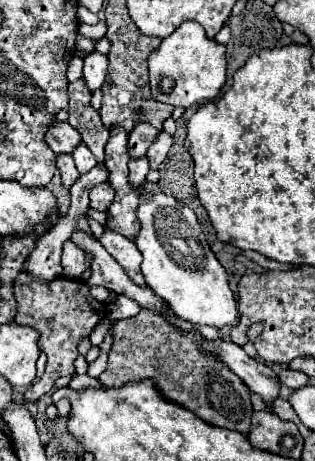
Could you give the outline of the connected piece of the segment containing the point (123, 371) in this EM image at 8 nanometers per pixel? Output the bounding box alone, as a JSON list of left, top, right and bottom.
[100,310,252,434]

